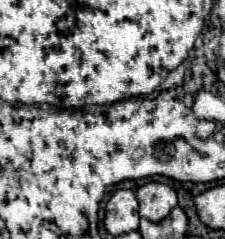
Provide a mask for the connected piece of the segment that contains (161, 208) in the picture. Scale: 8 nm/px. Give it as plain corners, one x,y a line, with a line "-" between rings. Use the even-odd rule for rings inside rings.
148,182
140,186
136,190
136,196
140,202
140,208
138,208
140,216
152,222
164,220
172,212
172,208
178,204
176,192
162,182

